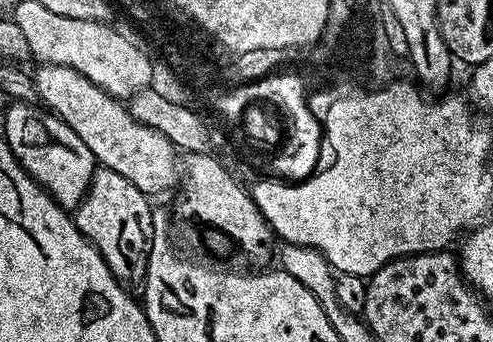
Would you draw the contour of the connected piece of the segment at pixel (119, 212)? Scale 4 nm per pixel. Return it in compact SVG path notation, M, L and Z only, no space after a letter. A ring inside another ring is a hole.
M100 167L92 177L87 195L74 210L78 231L82 231L86 240L102 255L116 282L129 291L143 290L148 274L150 245L146 240L146 227L151 226L154 216L148 201L149 194L138 191L130 179L122 179L118 171Z

